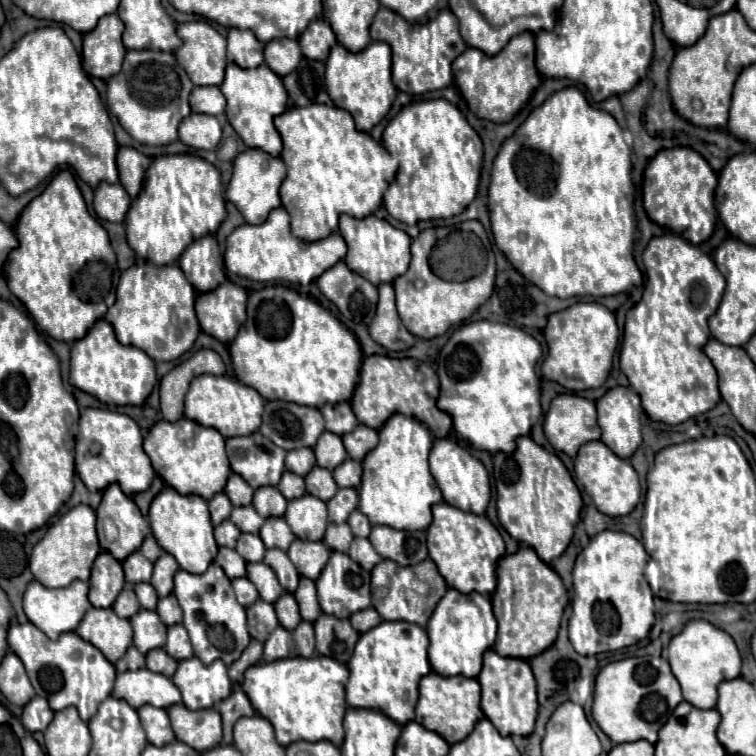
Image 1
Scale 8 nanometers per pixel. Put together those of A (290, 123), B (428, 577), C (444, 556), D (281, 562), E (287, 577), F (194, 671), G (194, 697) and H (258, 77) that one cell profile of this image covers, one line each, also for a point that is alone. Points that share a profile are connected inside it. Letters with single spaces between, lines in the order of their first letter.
A
B
C
D E
F G
H

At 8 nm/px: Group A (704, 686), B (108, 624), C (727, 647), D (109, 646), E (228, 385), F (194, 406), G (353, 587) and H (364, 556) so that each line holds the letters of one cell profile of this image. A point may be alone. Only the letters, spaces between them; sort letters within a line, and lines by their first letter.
A C
B D
E F
G
H

